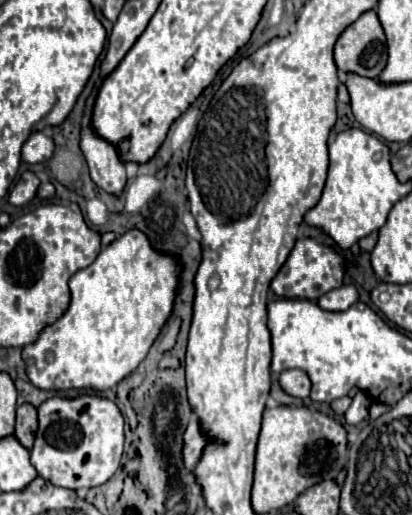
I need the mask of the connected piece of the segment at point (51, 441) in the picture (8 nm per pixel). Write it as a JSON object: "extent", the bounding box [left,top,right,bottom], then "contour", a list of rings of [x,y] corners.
{"extent":[32,396,124,490],"contour":[[[80,396],[74,400],[68,398],[50,398],[38,408],[40,428],[36,432],[36,442],[32,448],[32,466],[38,476],[52,482],[54,486],[80,490],[80,488],[96,488],[104,484],[120,466],[122,448],[124,448],[124,418],[114,402],[100,396]]]}

